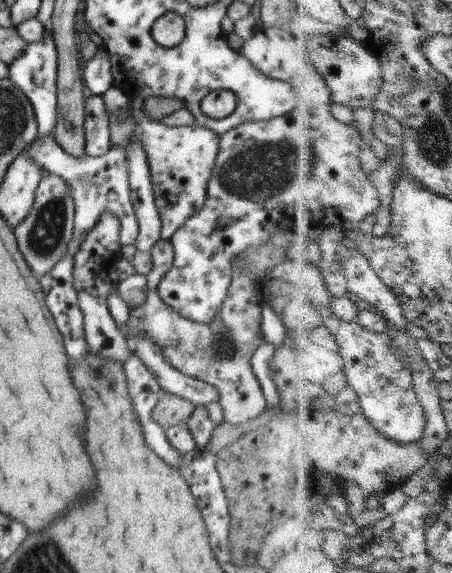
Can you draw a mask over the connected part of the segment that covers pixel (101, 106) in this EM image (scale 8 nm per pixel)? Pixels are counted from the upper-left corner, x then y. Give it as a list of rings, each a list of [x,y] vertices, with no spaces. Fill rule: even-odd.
[[[87,93],[83,129],[86,158],[99,157],[109,151],[108,112],[102,95]]]

